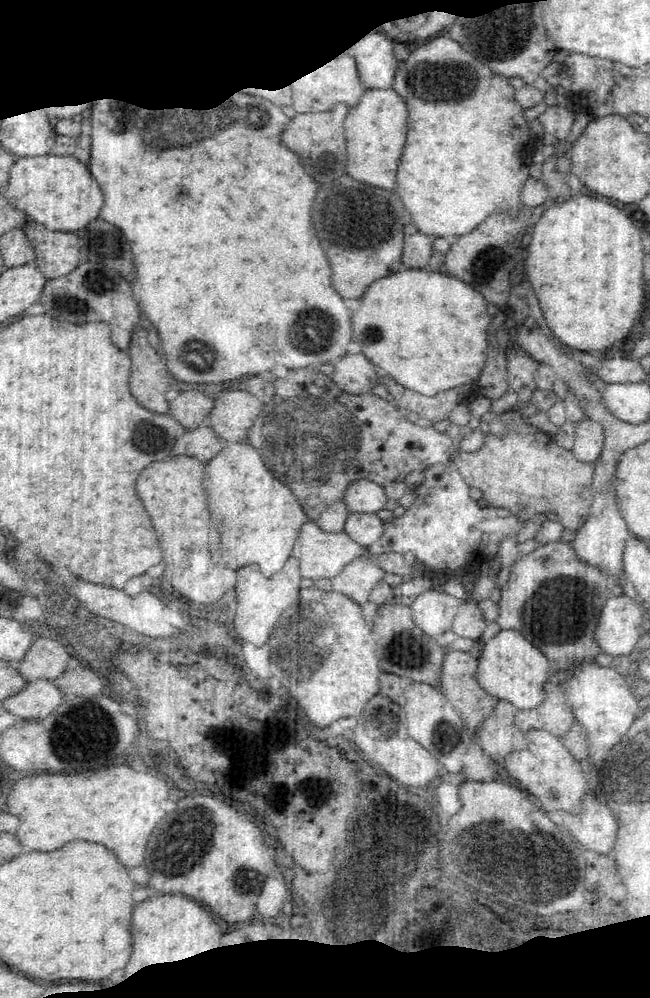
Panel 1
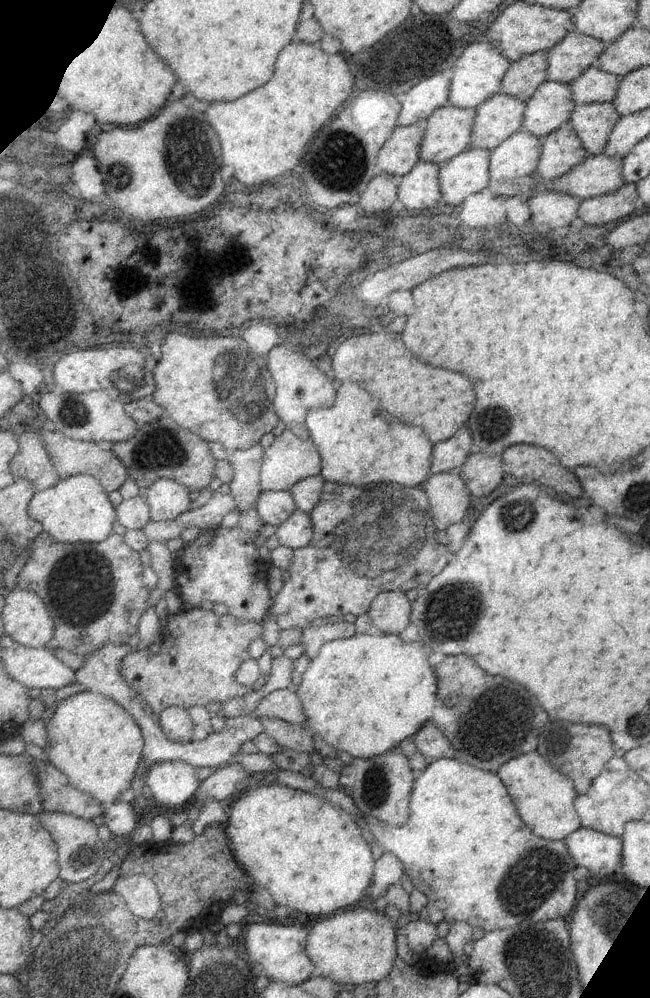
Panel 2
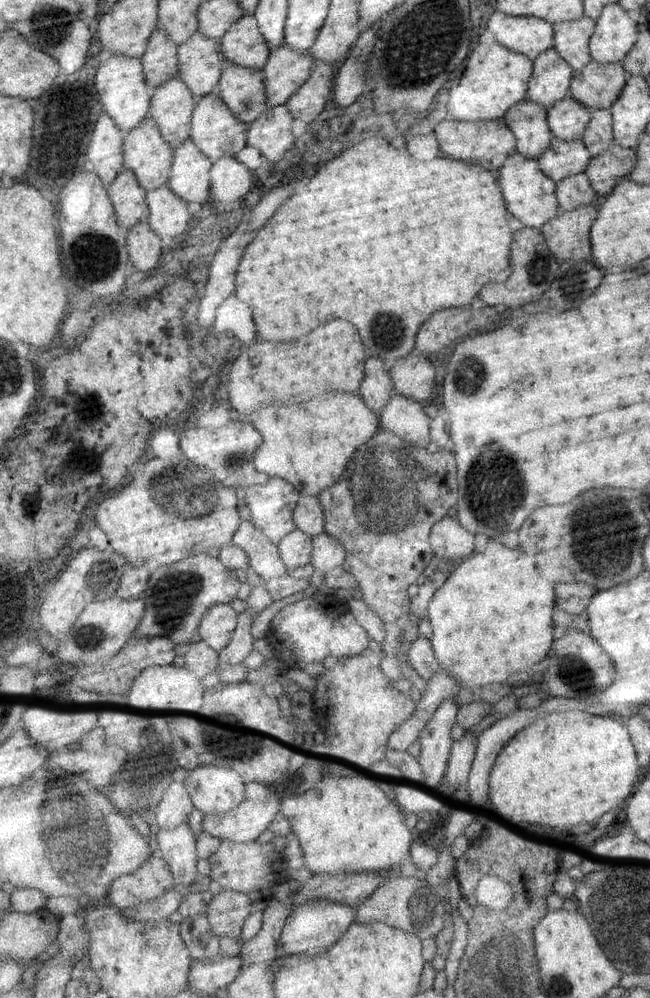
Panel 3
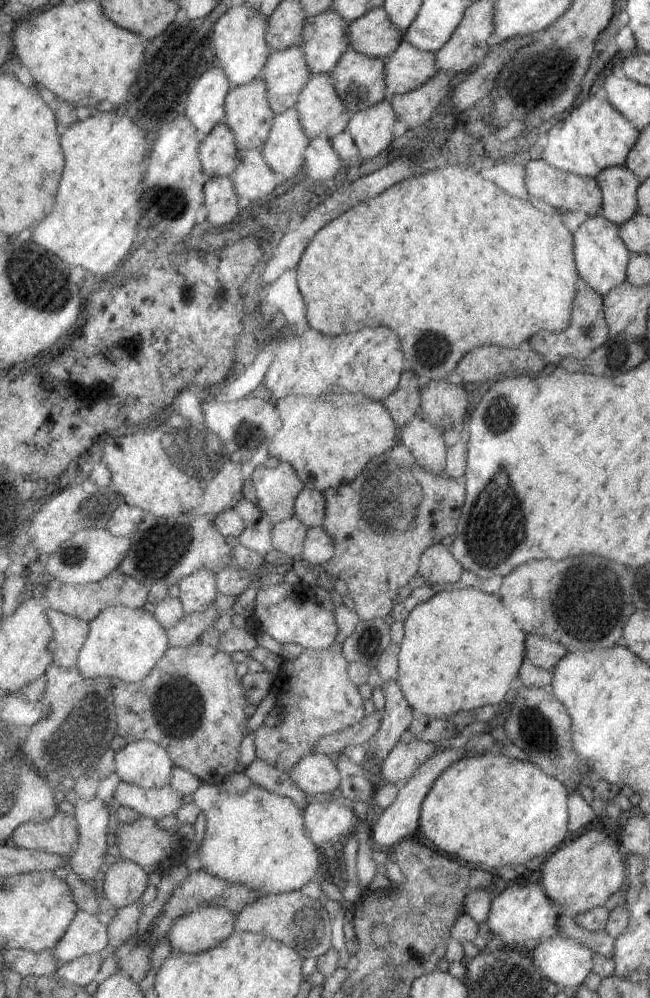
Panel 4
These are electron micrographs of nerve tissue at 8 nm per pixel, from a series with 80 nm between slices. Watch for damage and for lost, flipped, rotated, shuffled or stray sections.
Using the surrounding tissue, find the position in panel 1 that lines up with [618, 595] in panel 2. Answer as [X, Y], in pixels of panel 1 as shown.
[183, 226]

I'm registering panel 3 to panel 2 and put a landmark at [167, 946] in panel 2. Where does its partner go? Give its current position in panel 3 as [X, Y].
[545, 908]

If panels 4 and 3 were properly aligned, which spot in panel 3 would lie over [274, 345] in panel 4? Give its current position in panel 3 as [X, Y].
[236, 367]

